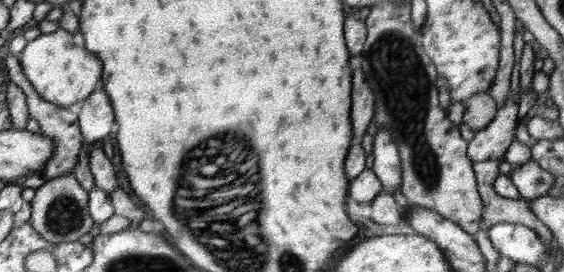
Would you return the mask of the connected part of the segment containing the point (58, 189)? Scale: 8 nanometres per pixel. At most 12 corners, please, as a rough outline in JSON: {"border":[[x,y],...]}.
{"border":[[73,174],[47,180],[29,202],[52,244],[94,225],[89,191]]}

